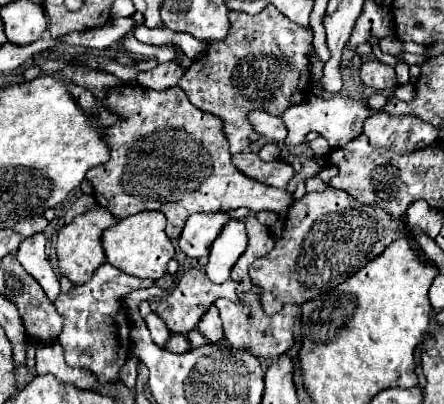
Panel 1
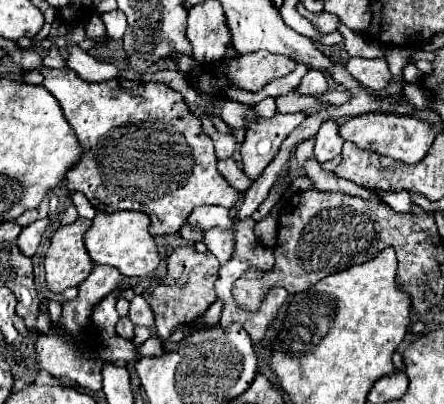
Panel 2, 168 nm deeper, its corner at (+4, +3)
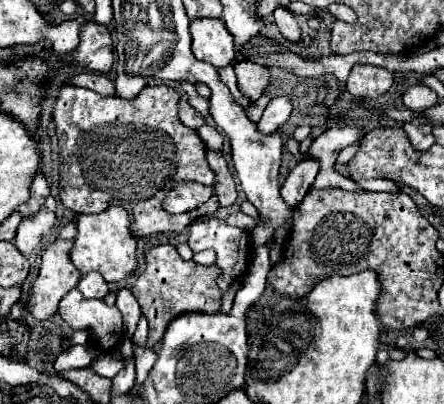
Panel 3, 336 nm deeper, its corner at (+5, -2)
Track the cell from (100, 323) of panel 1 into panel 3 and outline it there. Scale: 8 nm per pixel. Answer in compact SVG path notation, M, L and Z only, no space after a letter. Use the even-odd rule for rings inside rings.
M99 272L83 274L77 288L85 298L105 298L109 292L109 284L103 280L103 276L99 276Z

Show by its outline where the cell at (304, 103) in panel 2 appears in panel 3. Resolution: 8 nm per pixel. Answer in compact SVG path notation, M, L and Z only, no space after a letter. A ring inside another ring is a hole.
M265 94L265 96L261 96L258 100L256 100L249 108L246 108L247 116L253 122L258 123L262 117L263 111L266 106L271 102L271 96L269 94Z

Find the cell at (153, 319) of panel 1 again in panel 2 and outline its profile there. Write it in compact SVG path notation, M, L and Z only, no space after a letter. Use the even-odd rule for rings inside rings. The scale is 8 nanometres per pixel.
M136 295L132 301L130 301L130 311L128 311L128 317L134 325L146 325L146 327L152 327L152 309L148 307L148 303Z

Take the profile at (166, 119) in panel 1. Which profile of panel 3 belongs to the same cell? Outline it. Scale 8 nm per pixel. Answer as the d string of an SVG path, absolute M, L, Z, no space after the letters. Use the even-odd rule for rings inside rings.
M63 84L53 106L53 120L59 138L59 156L61 156L61 180L59 180L59 198L65 208L71 208L77 214L99 214L105 208L121 206L131 216L133 236L151 236L161 232L183 232L193 220L211 216L219 208L217 196L211 196L199 208L193 208L185 214L169 214L163 208L167 192L177 182L201 182L205 186L215 184L215 174L207 164L207 146L199 138L197 130L187 128L177 116L179 94L169 86L145 86L135 98L127 100L121 96L101 96L87 88L77 88Z

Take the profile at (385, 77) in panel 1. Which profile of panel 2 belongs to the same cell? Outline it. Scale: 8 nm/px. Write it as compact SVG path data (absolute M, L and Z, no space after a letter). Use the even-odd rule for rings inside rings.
M352 57L352 59L348 59L346 69L354 79L360 81L362 87L372 89L372 91L384 89L392 79L392 73L390 73L388 63L384 59Z

